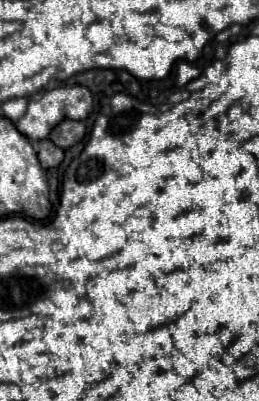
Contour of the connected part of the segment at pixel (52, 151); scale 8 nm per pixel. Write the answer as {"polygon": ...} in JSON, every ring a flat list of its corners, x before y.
{"polygon":[[44,138,44,140,38,140,38,142,32,142,36,146,36,154,40,158,40,164,42,168,52,168,52,166,58,166,64,158,64,150,60,150,52,140]]}

